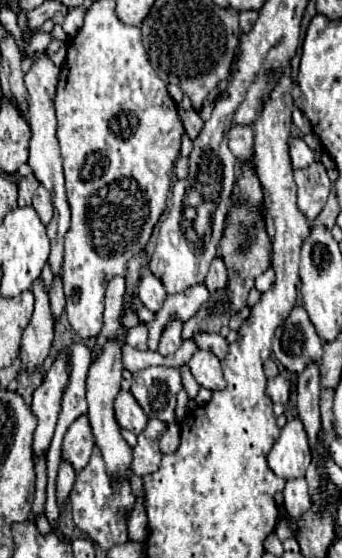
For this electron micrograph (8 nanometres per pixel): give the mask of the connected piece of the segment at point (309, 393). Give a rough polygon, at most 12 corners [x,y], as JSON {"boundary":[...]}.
{"boundary":[[319,362],[299,374],[297,410],[309,444],[321,430]]}

